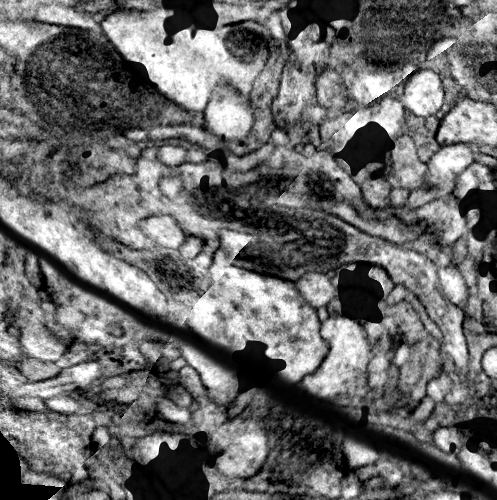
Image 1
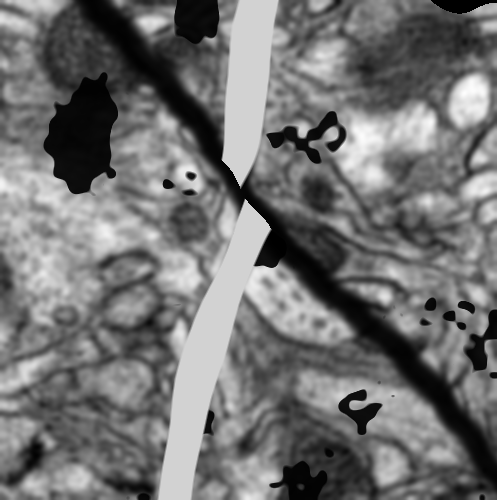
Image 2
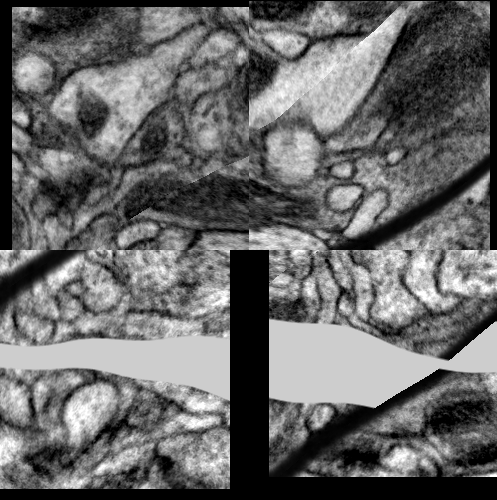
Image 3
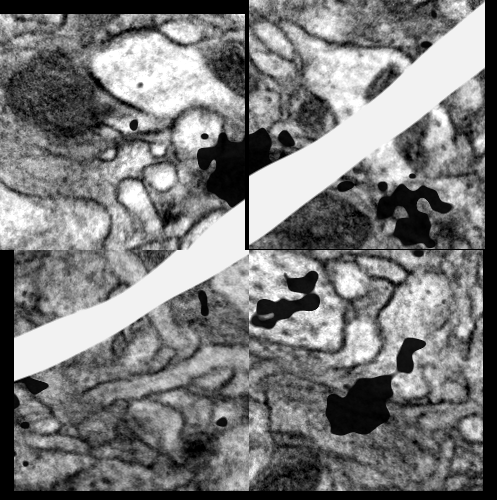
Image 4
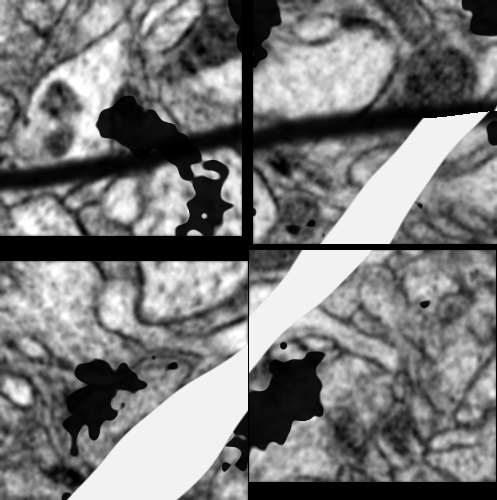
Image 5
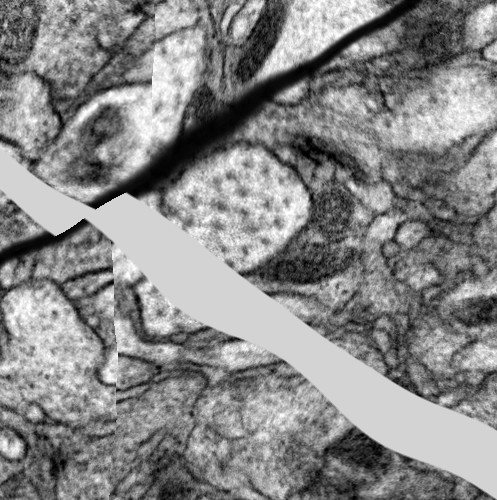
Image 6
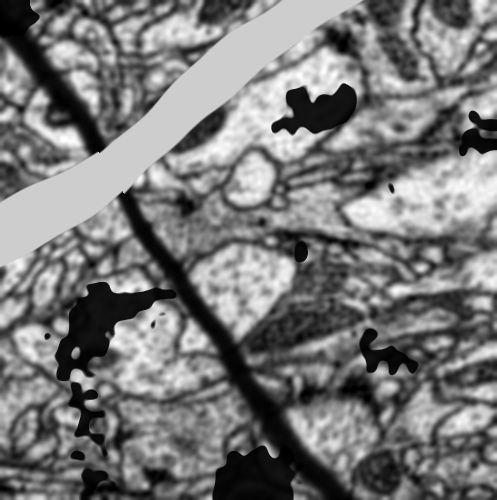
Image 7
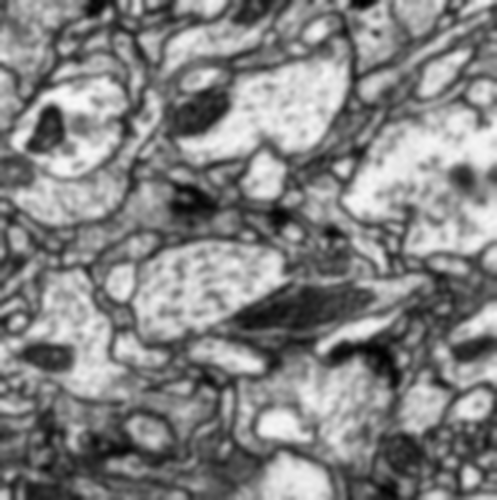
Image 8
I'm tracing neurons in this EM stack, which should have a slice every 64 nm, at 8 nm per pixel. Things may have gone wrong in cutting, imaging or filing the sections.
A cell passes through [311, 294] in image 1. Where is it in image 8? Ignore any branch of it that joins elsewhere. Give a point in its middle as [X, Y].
[121, 284]

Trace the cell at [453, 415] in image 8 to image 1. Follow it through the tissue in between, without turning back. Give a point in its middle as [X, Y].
[2, 346]

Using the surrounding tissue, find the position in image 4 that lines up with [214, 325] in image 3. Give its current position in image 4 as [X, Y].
[43, 408]

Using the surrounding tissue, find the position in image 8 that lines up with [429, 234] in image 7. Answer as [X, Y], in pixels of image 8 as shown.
[432, 194]

